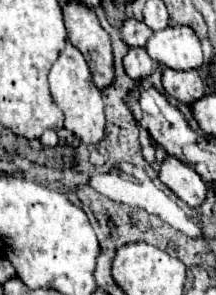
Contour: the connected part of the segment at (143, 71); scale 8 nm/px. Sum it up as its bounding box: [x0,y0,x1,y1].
[124,48,156,80]

